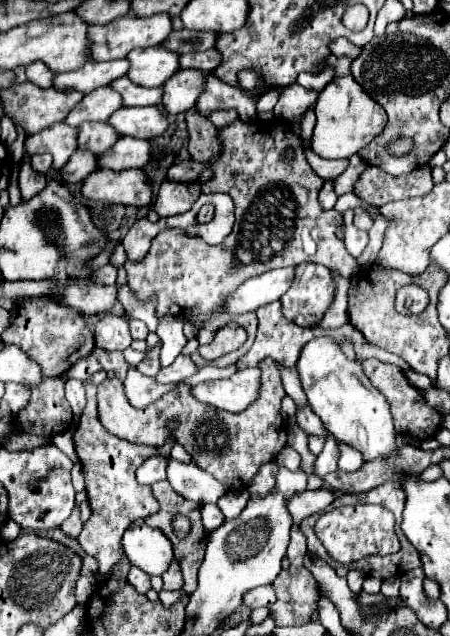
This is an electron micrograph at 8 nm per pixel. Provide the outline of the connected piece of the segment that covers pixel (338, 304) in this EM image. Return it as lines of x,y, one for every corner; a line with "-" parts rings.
332,271
334,275
334,283
336,283
336,297
330,305
330,311
326,311
322,323
318,327
322,329
334,329
334,327
342,327
344,323
348,323
348,289
350,289
350,281
342,279
336,271

